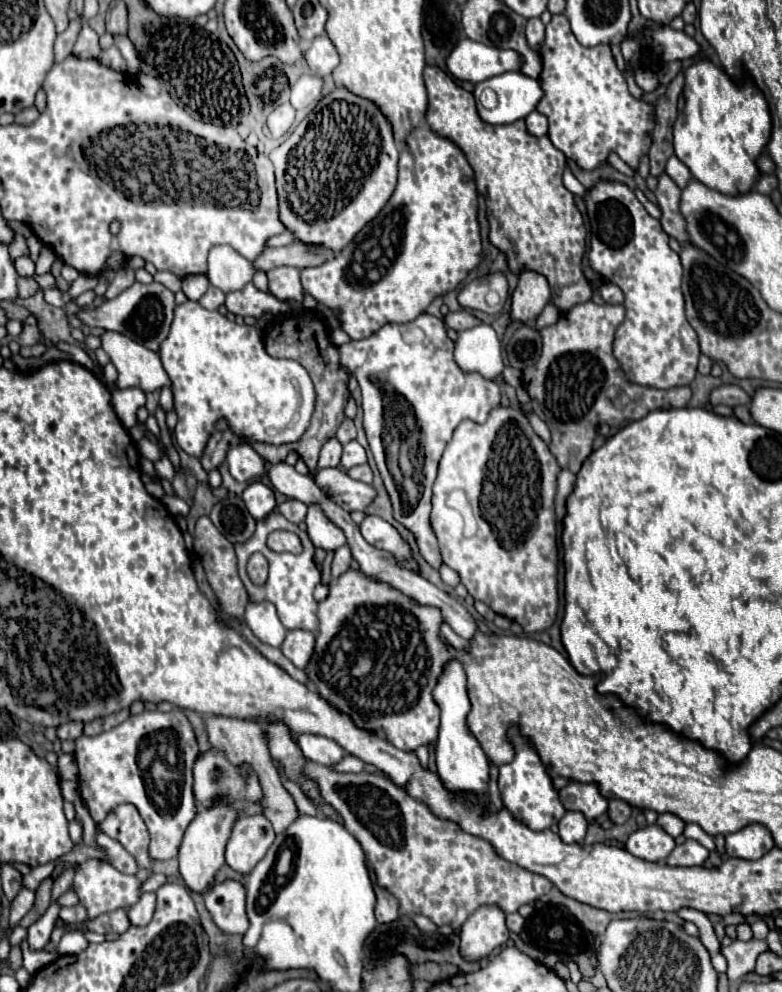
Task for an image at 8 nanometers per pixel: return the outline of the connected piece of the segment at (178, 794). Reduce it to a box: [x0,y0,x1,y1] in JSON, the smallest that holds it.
[74,711,198,857]

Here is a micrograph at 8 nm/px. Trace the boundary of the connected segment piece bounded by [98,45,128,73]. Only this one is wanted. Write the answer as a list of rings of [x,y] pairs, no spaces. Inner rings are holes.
[[[112,45],[110,49],[104,49],[100,53],[98,61],[104,63],[106,67],[114,69],[114,71],[120,71],[120,73],[126,73],[128,71],[128,65],[126,65],[126,61],[124,61],[124,57],[122,57],[122,53],[120,53],[120,49],[116,45]]]

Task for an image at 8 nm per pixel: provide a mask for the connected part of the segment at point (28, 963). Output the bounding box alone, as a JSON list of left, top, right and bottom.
[20,940,59,975]

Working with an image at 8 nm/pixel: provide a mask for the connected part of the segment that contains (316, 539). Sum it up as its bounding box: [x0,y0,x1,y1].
[306,507,346,551]

